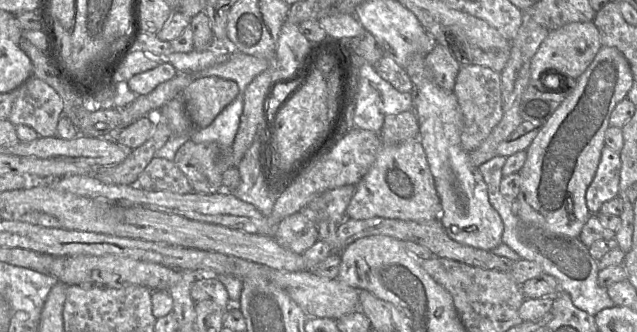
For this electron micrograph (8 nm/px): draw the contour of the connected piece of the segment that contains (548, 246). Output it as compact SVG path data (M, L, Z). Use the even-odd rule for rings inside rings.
M496 155L478 166L487 185L489 201L499 213L504 224L502 242L509 245L521 259L540 264L543 273L549 274L557 280L560 291L569 294L577 308L595 316L602 309L614 307L615 304L609 297L607 288L598 284L598 260L591 256L589 247L580 238L554 234L541 227L522 222L513 210L512 202L502 196L499 186L503 177L502 168L505 161L505 156Z

